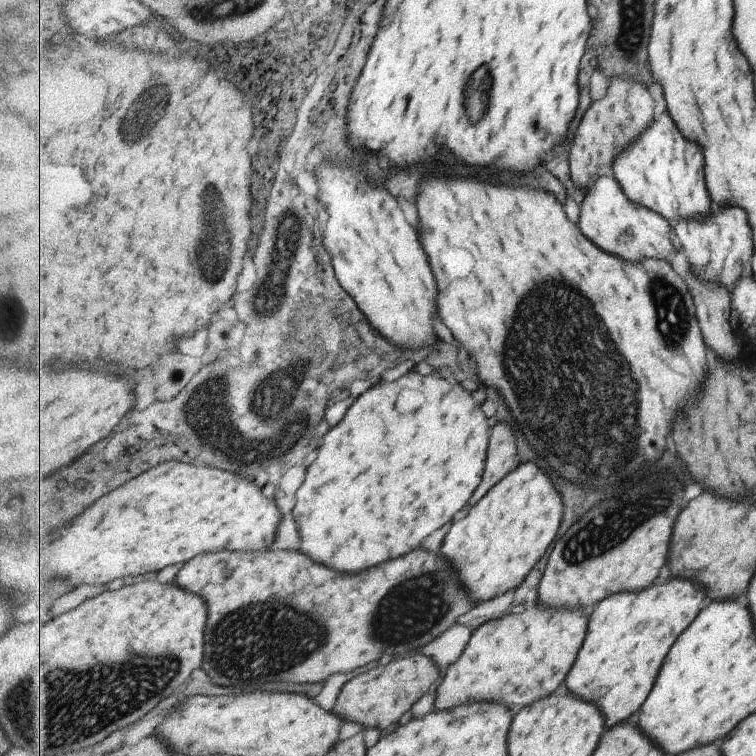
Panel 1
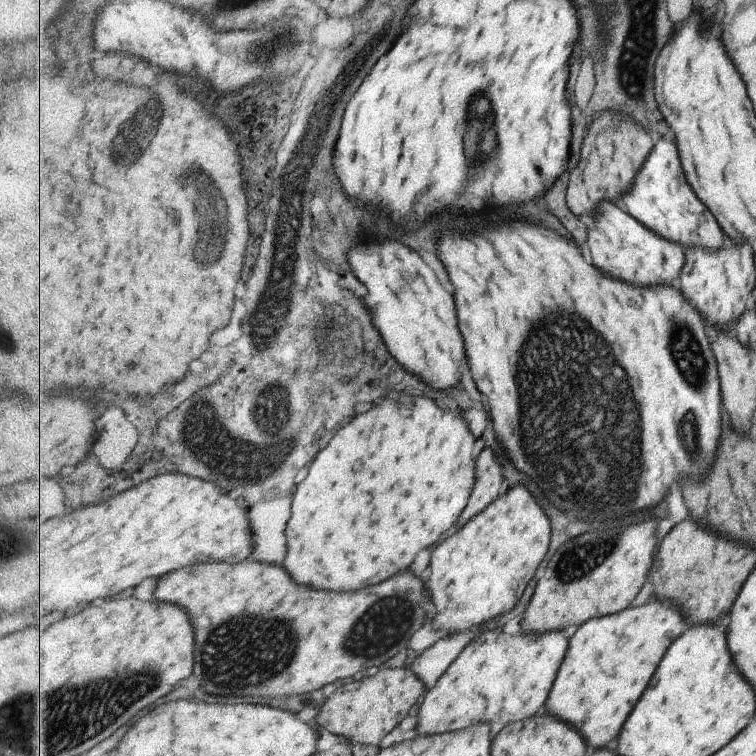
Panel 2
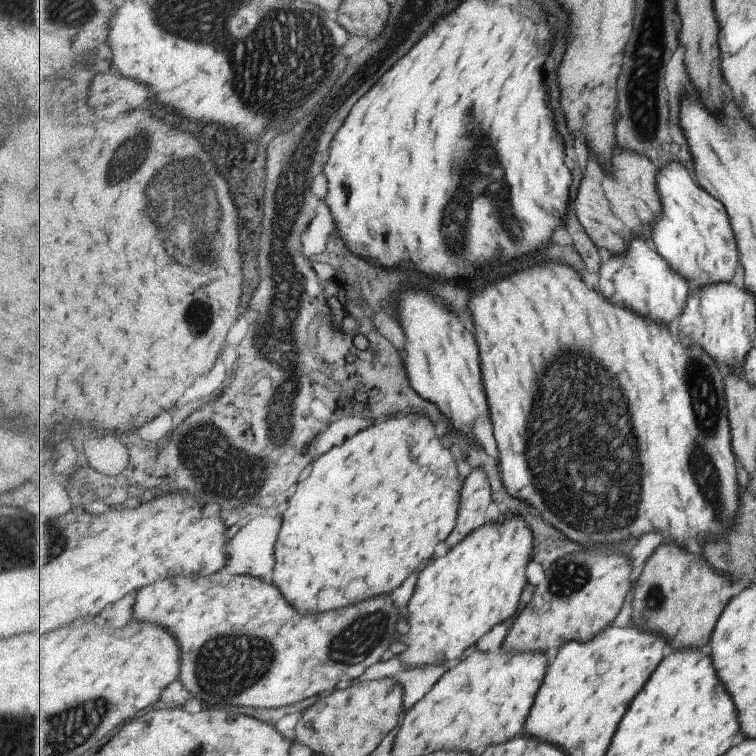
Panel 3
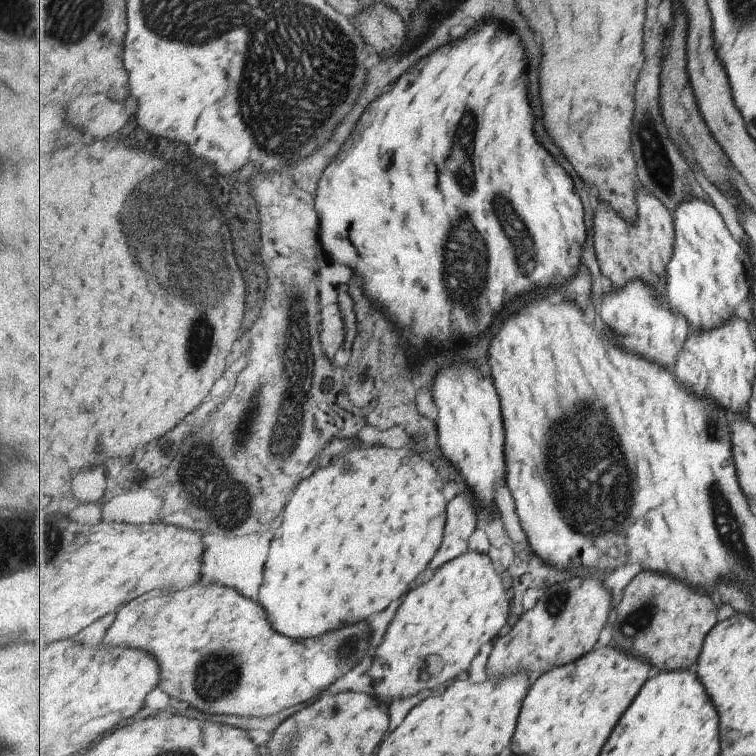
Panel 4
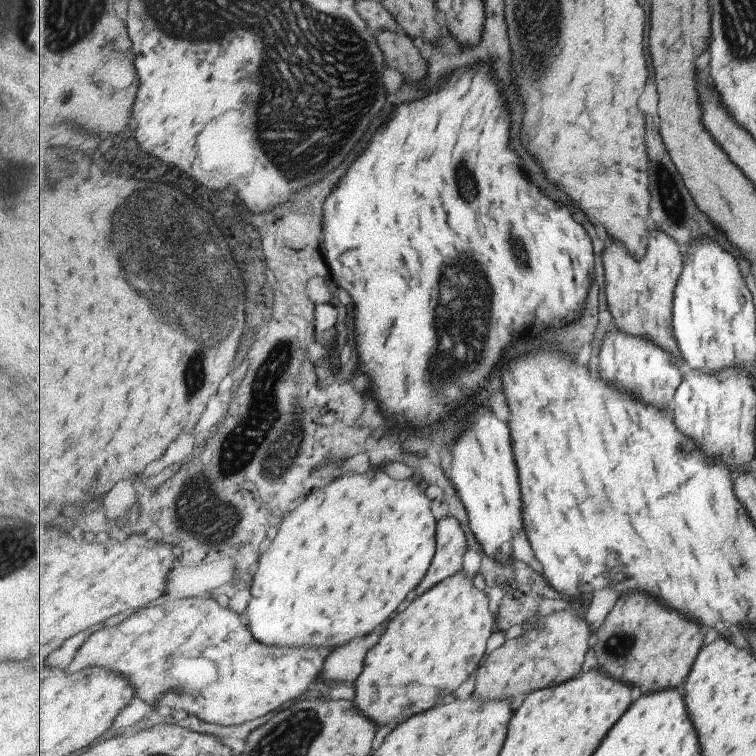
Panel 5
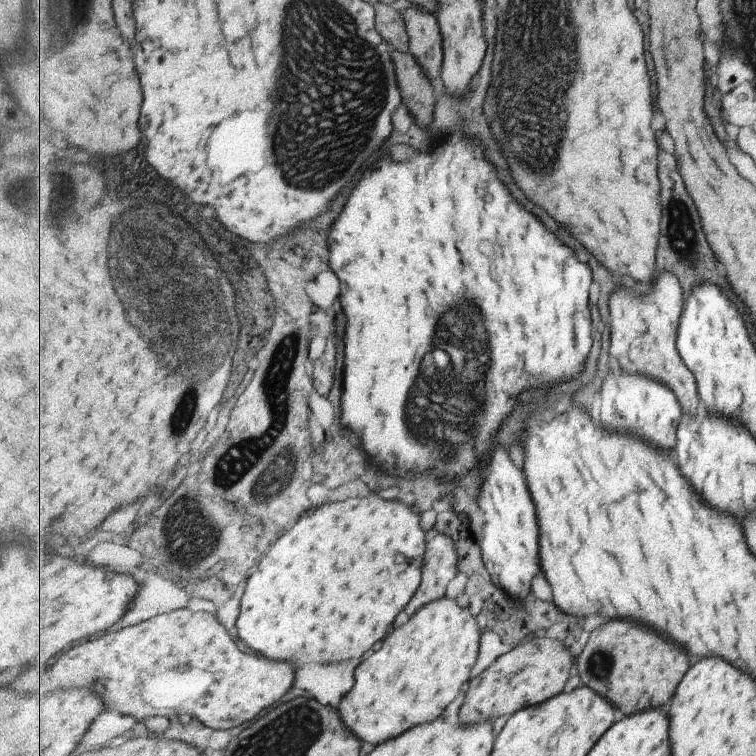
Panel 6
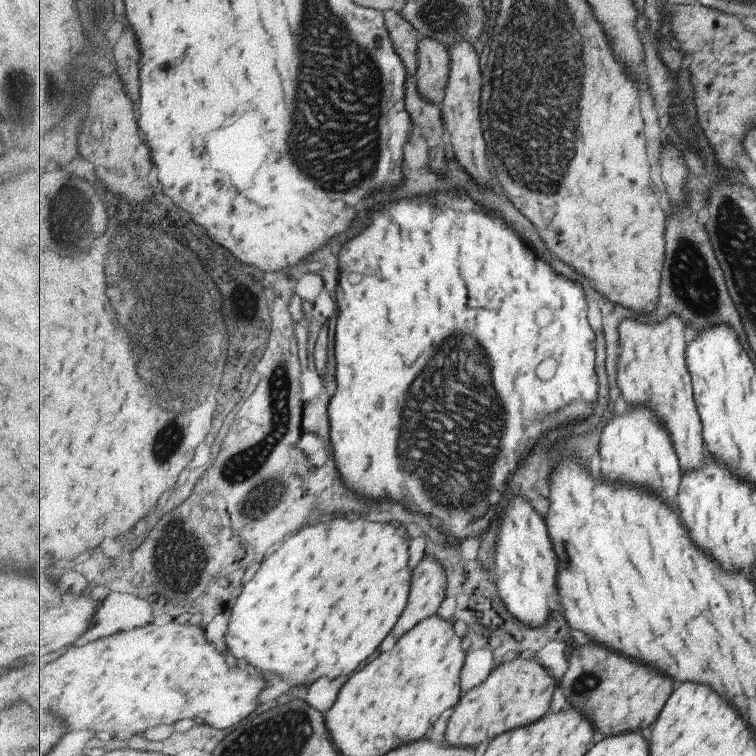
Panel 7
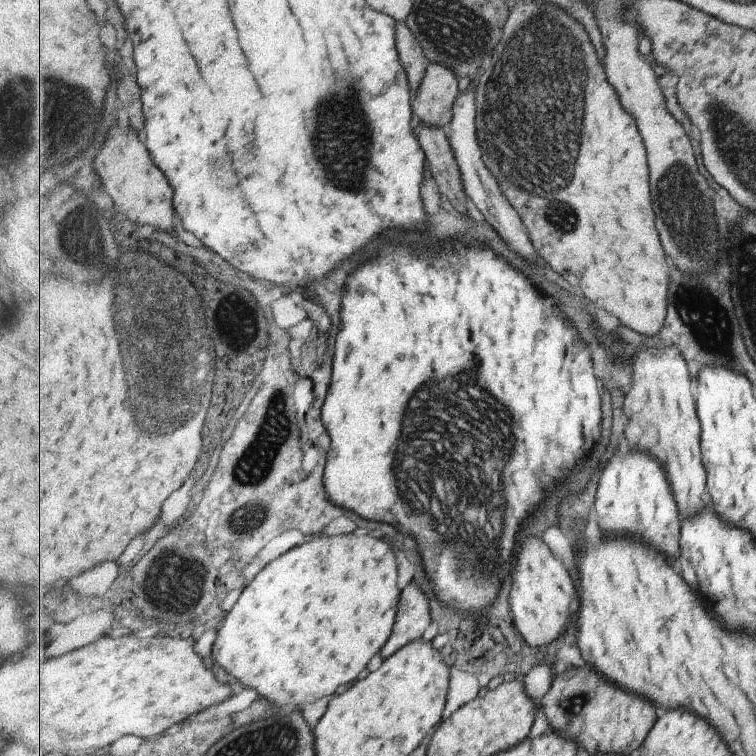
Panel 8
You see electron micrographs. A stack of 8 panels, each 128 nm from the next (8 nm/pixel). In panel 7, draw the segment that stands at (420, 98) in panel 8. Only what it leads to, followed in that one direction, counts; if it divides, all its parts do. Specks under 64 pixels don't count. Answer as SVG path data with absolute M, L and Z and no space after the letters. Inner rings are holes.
M421 38L419 41L419 72L416 76L417 90L427 100L442 102L445 100L451 74L450 52L433 38Z

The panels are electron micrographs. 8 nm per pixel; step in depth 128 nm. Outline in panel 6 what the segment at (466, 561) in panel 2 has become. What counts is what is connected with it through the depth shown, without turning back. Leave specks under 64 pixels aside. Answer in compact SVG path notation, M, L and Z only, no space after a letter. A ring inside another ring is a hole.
M447 596L443 600L427 604L403 626L393 630L391 636L383 642L381 650L375 650L357 668L355 688L338 707L341 712L345 712L345 724L349 724L349 728L353 728L353 732L357 732L357 736L361 736L365 742L379 747L389 738L395 738L421 722L429 724L436 721L445 712L445 708L459 696L463 684L473 680L471 670L479 658L483 635L477 615L462 597L456 599Z

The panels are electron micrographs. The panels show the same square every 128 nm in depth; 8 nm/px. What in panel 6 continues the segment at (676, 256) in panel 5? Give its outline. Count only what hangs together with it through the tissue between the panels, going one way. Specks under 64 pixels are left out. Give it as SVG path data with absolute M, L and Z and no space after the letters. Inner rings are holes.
M665 270L653 278L651 284L632 284L626 278L617 278L617 294L611 298L610 356L627 374L645 374L667 384L676 392L684 414L697 414L701 408L695 373L685 364L677 346L679 324L686 301L679 276L673 270Z

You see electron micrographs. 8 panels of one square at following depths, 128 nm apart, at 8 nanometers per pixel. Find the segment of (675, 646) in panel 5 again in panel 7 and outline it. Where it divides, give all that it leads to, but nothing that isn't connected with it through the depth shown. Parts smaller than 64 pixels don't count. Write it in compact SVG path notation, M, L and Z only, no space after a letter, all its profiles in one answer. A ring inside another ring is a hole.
M587 642L569 657L569 670L560 680L560 684L563 684L563 690L569 698L569 708L583 710L583 714L595 724L595 728L603 735L603 739L627 734L627 732L645 732L659 718L661 711L664 710L675 691L673 678L665 676L663 672L659 672L651 666L645 666L643 662L627 658L621 652L609 650L605 644Z

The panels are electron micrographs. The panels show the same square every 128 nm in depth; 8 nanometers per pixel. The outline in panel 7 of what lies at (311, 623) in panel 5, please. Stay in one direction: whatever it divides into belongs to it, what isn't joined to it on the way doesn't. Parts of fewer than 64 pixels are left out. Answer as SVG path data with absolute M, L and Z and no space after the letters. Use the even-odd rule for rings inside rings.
M329 516L325 522L321 522L317 526L307 526L303 530L295 532L273 556L269 556L269 560L265 560L265 564L261 566L261 572L257 572L257 576L245 586L245 592L235 602L225 636L226 648L229 650L229 654L232 654L241 665L251 669L255 668L264 675L277 674L277 676L283 676L287 682L289 682L289 678L293 678L295 684L315 682L321 676L339 678L343 674L351 674L363 662L369 660L369 656L383 644L383 640L395 628L397 620L401 618L401 614L405 612L405 606L409 602L411 580L413 580L413 572L409 568L409 544L407 544L407 538L399 532L399 528L395 524L391 524L391 522L369 522L365 516L361 516L359 520L349 520L345 516Z

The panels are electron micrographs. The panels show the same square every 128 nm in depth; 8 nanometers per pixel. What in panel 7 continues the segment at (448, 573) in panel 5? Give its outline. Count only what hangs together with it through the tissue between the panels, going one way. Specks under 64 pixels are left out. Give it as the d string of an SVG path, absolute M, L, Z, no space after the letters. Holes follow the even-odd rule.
M426 554L422 560L413 574L413 594L409 598L409 608L393 630L397 638L413 630L423 620L435 616L447 595L447 572L443 564L435 556Z

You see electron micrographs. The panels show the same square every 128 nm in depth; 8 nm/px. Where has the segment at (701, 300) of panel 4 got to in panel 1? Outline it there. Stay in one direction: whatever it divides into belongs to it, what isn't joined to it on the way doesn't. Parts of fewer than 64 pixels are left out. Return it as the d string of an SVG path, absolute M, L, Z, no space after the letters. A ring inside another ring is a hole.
M665 112L618 154L610 172L634 203L655 209L674 225L683 218L710 215L713 208L713 198L705 182L703 152L703 146L689 140Z

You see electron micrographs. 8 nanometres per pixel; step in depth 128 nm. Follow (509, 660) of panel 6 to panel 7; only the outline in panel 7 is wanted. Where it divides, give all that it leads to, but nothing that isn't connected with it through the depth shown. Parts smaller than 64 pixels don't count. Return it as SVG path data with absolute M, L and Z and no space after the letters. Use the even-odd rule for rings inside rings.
M523 654L513 662L495 667L487 680L479 688L467 692L456 706L447 723L445 744L477 748L485 738L492 741L509 730L519 730L539 722L551 710L553 694L559 684L557 678L535 660L535 655Z

